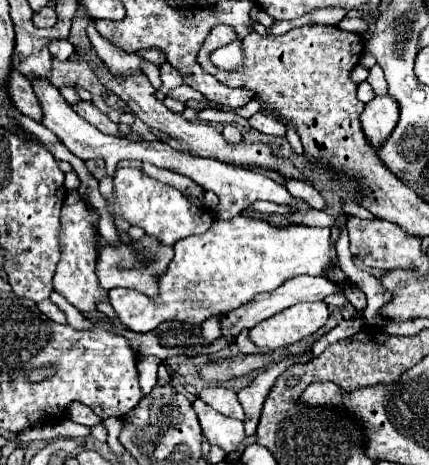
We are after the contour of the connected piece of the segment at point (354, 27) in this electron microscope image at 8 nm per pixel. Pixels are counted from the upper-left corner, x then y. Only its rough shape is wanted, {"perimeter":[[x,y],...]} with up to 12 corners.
{"perimeter":[[344,18],[338,28],[366,34],[368,24],[360,18]]}

